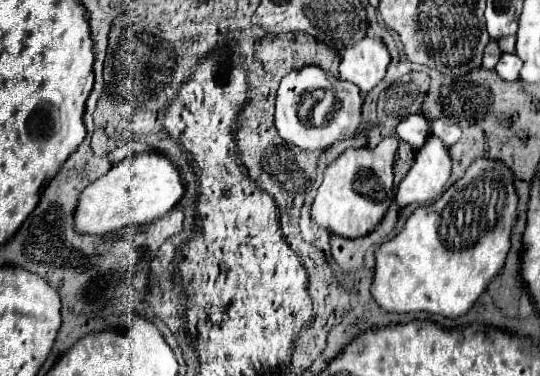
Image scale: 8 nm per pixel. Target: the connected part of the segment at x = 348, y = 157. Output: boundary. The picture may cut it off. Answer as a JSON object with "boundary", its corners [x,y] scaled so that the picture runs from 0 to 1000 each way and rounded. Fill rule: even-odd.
{"boundary":[[[713,364],[694,396],[665,391],[643,396],[617,428],[602,460],[598,487],[576,545],[576,577],[617,625],[657,636],[687,620],[728,540],[728,418],[739,391],[731,364]]]}

